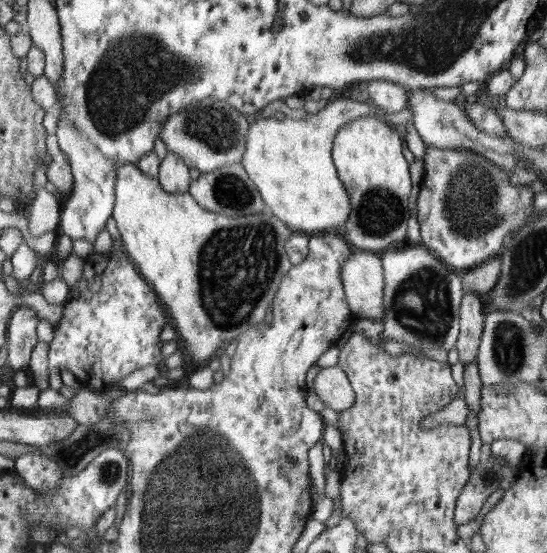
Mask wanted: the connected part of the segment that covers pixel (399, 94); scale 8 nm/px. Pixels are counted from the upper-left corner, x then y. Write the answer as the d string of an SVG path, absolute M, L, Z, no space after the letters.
M370 80L368 82L368 96L372 98L374 106L380 112L388 112L388 116L400 116L406 110L408 90L400 84L386 82L386 80Z

